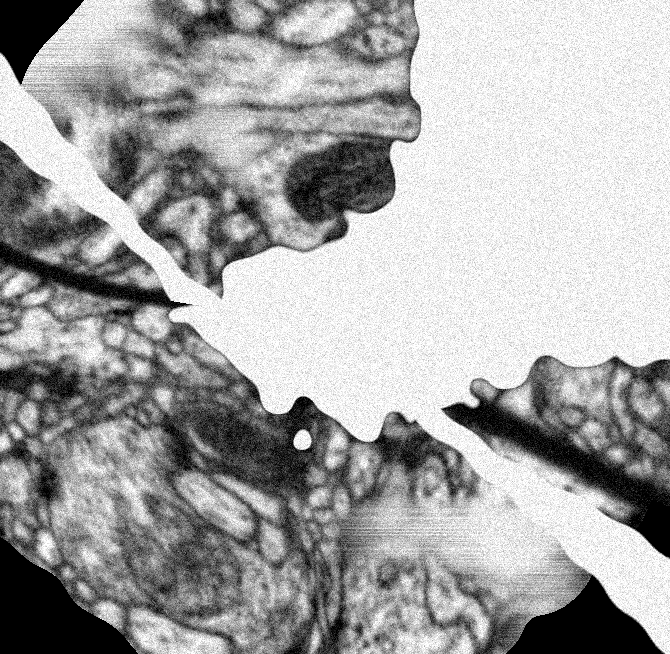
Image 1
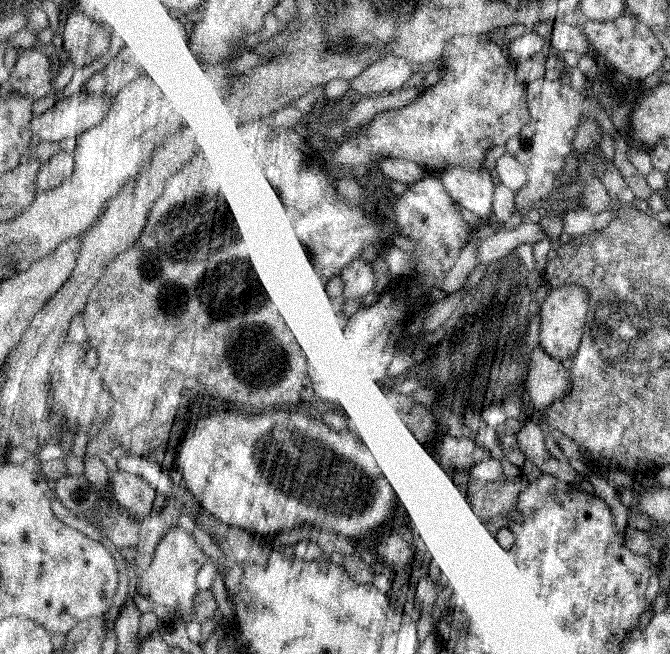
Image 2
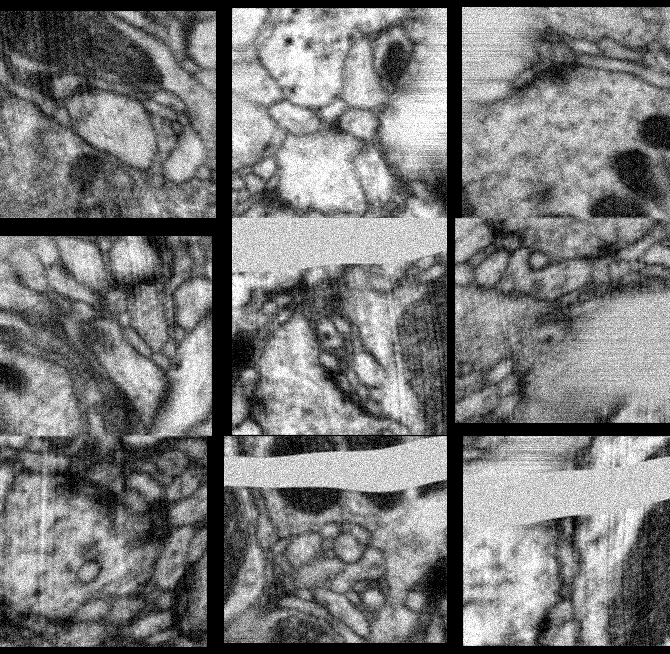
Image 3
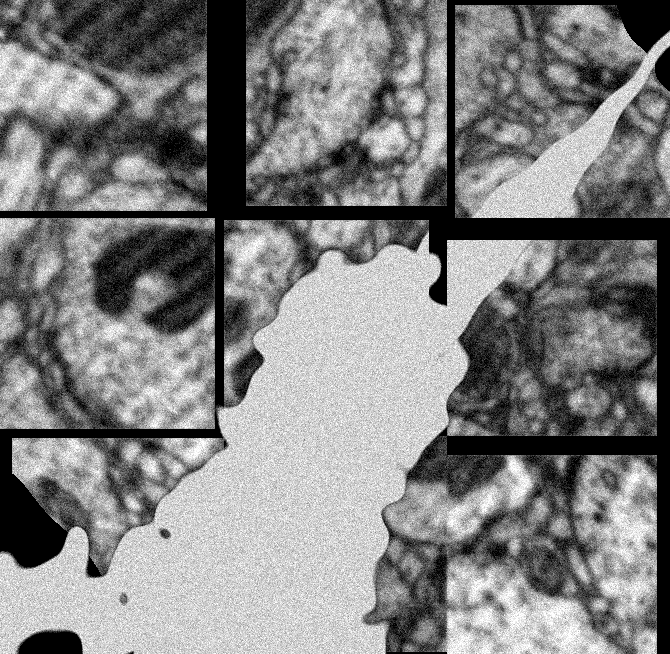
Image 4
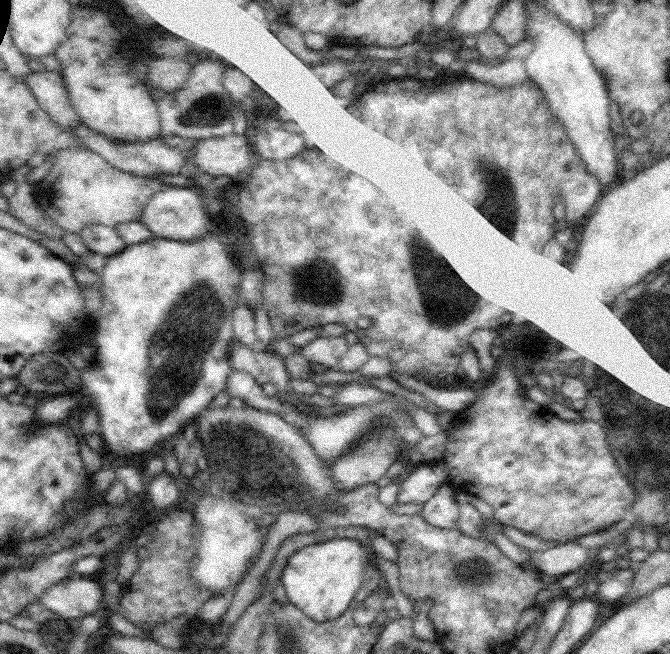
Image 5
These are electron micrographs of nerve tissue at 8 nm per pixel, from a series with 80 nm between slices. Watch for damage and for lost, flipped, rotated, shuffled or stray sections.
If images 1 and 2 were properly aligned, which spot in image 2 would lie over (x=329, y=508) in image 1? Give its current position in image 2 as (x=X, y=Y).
(x=497, y=430)

